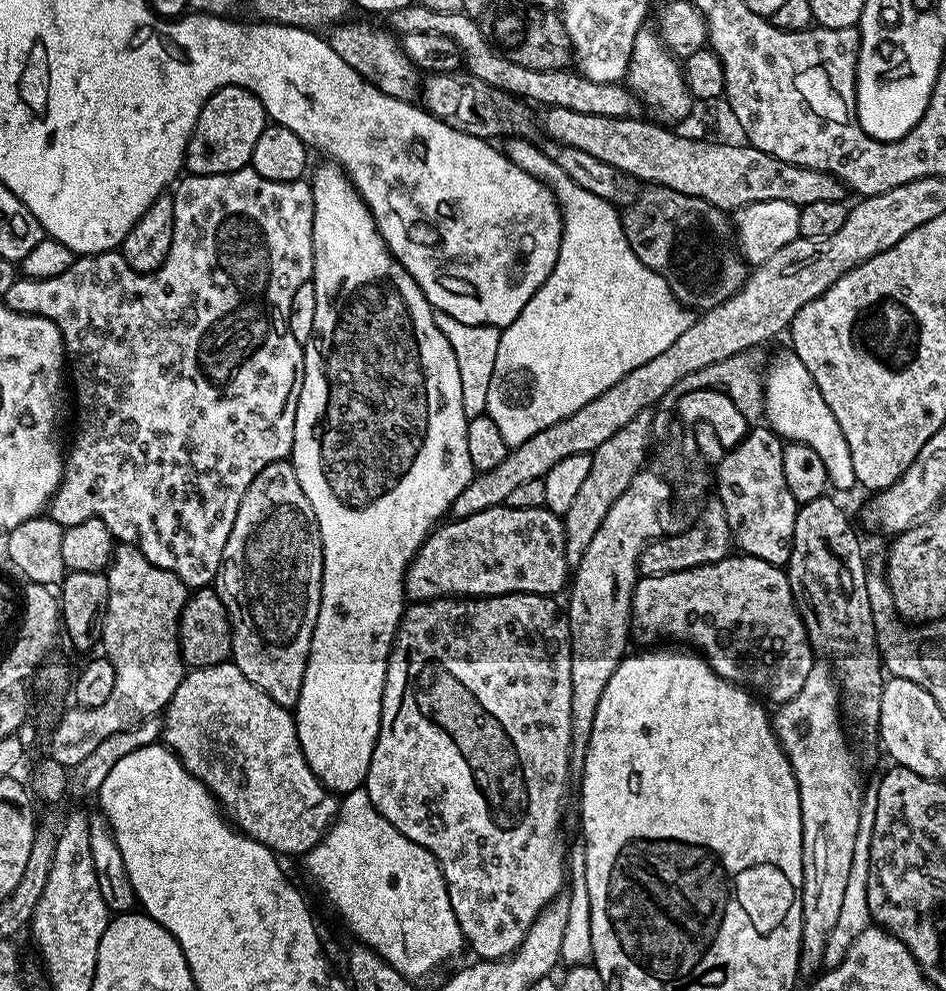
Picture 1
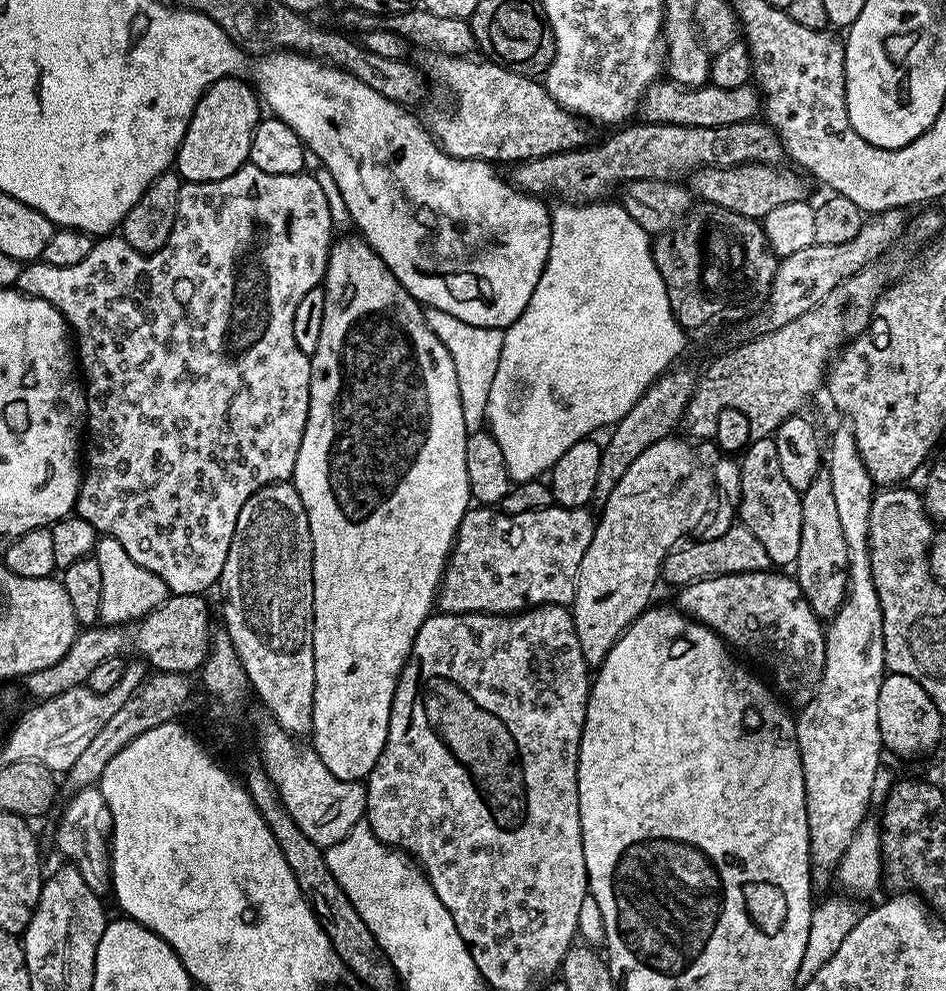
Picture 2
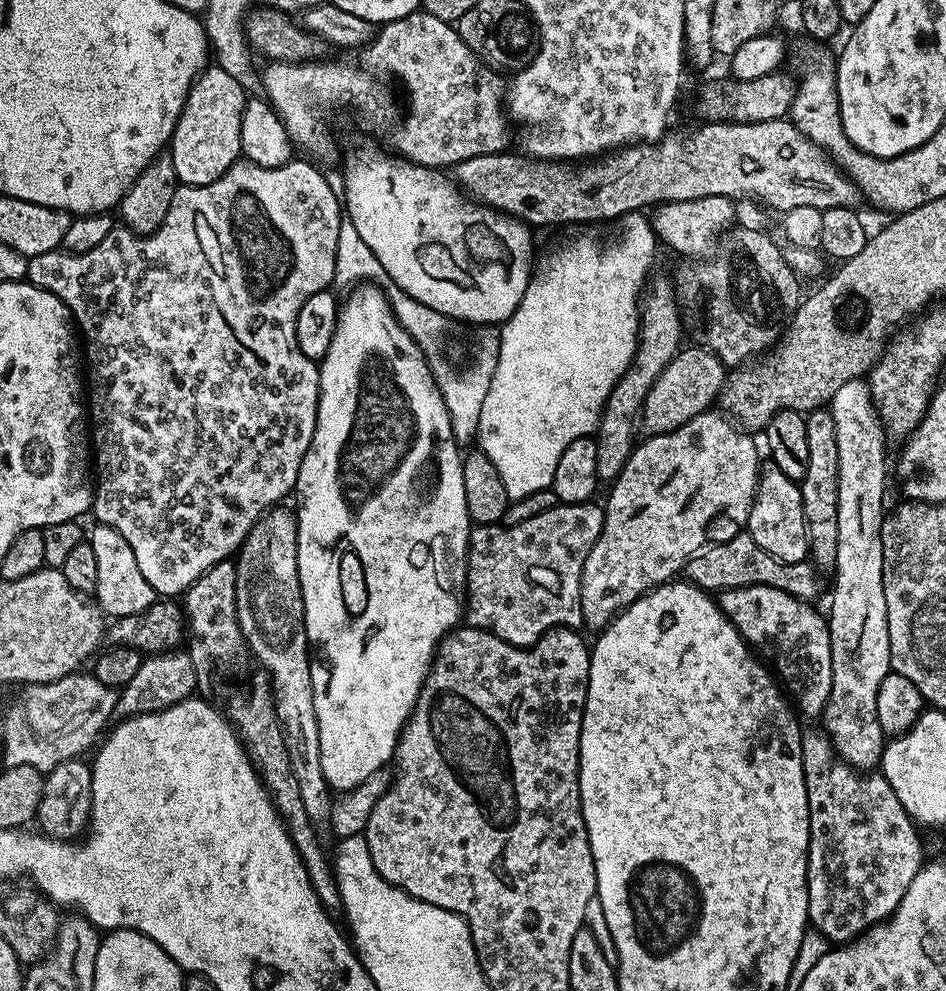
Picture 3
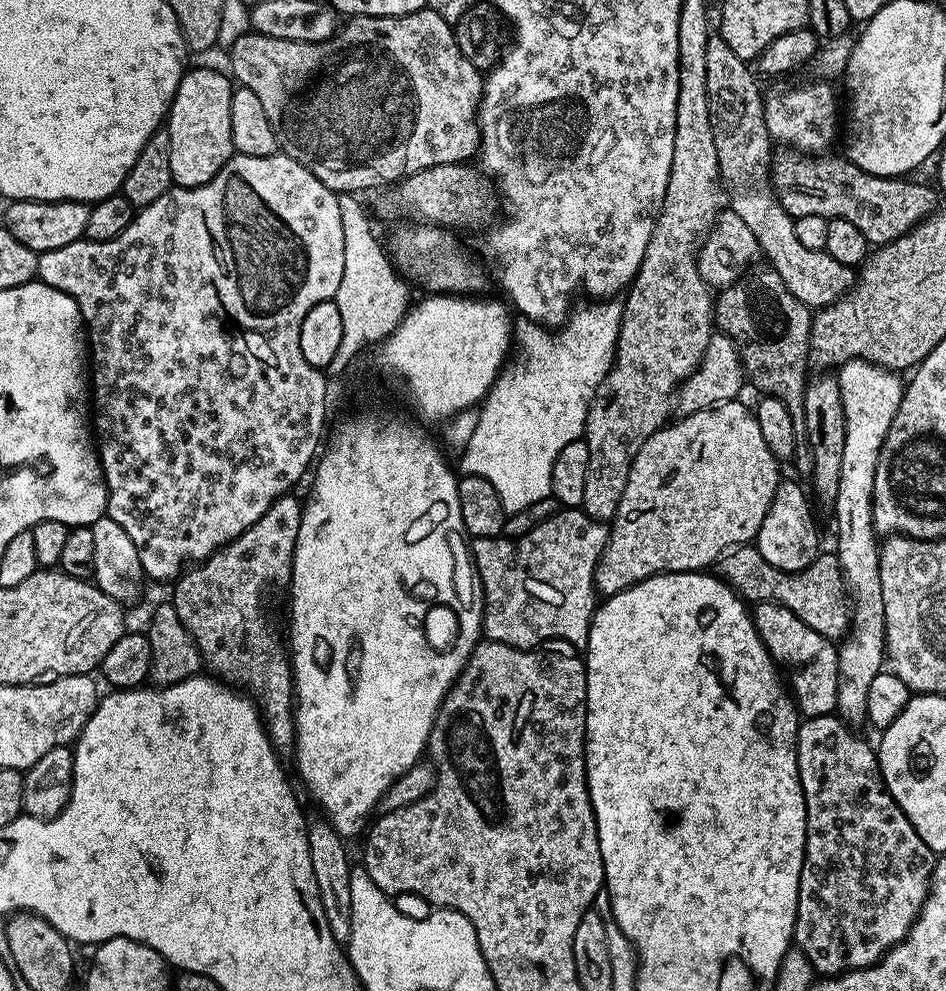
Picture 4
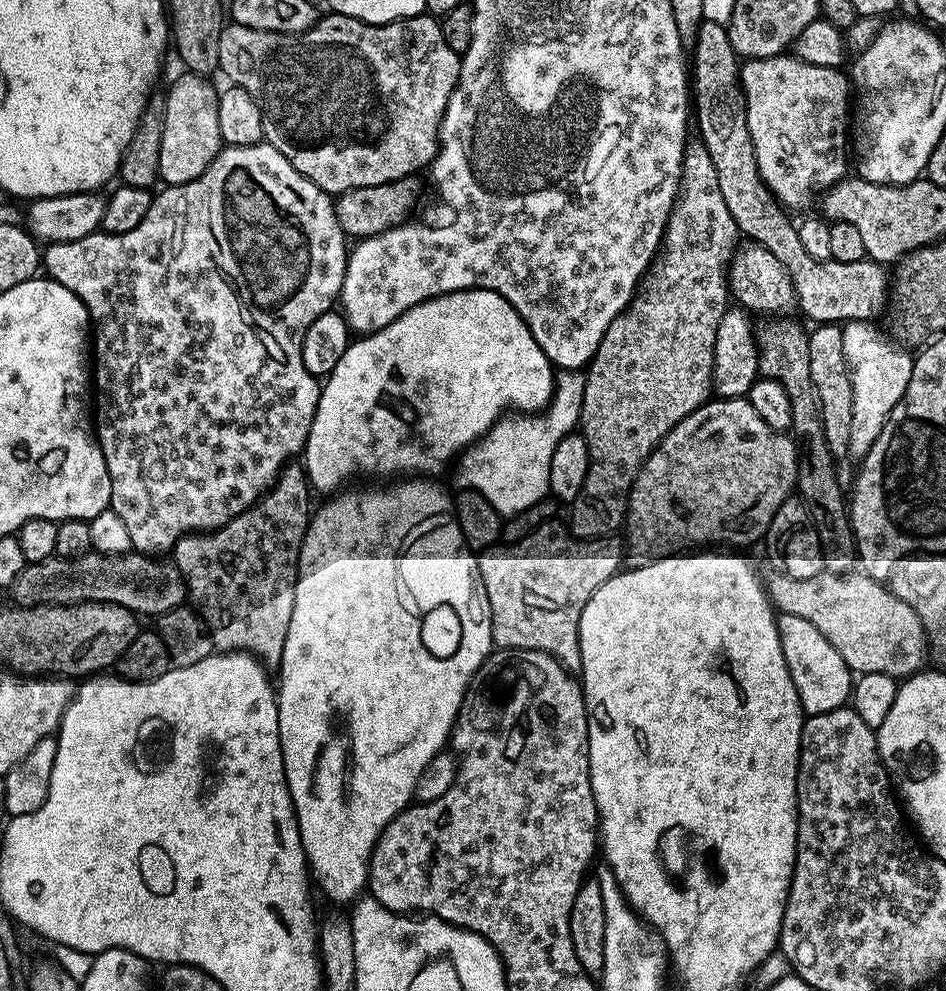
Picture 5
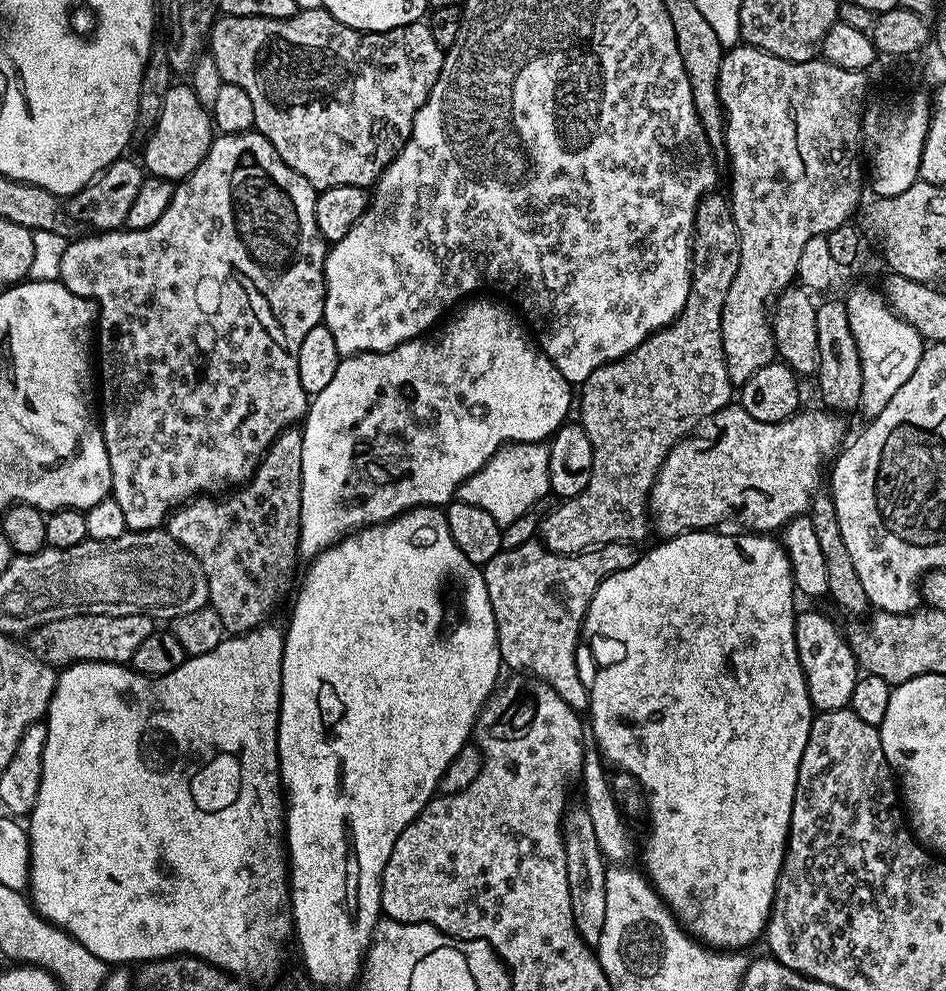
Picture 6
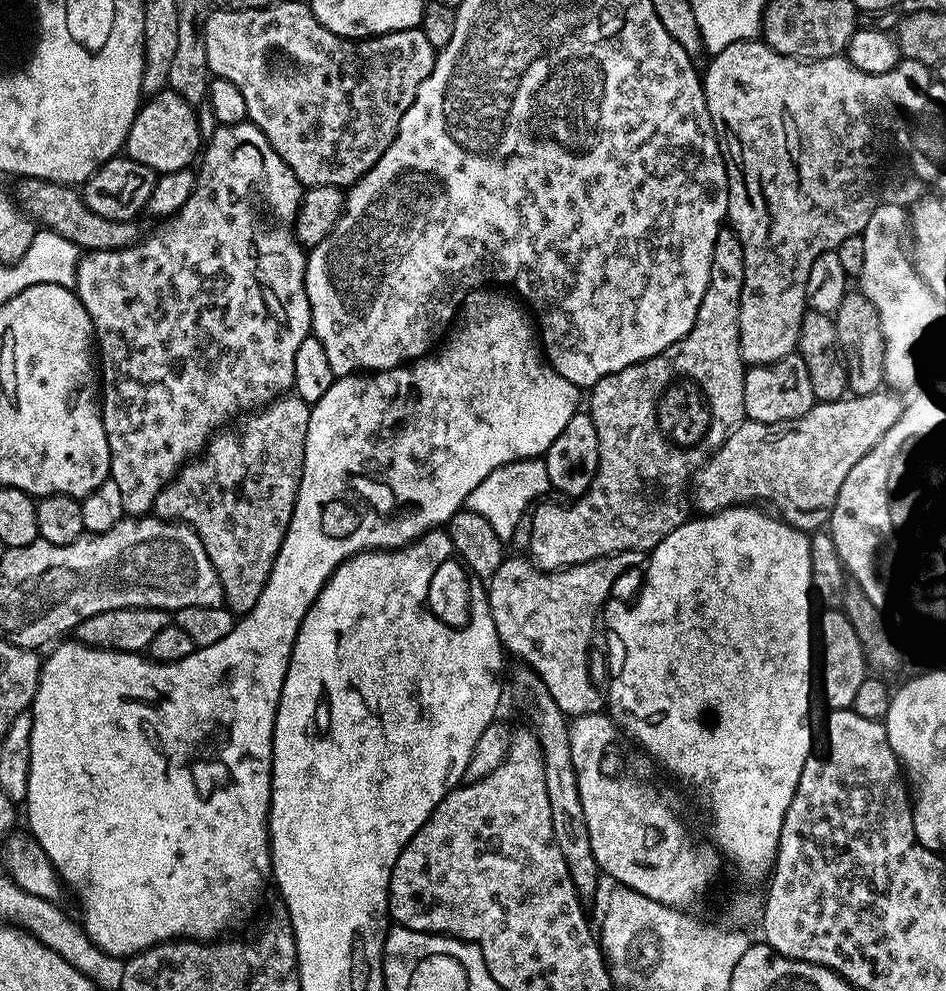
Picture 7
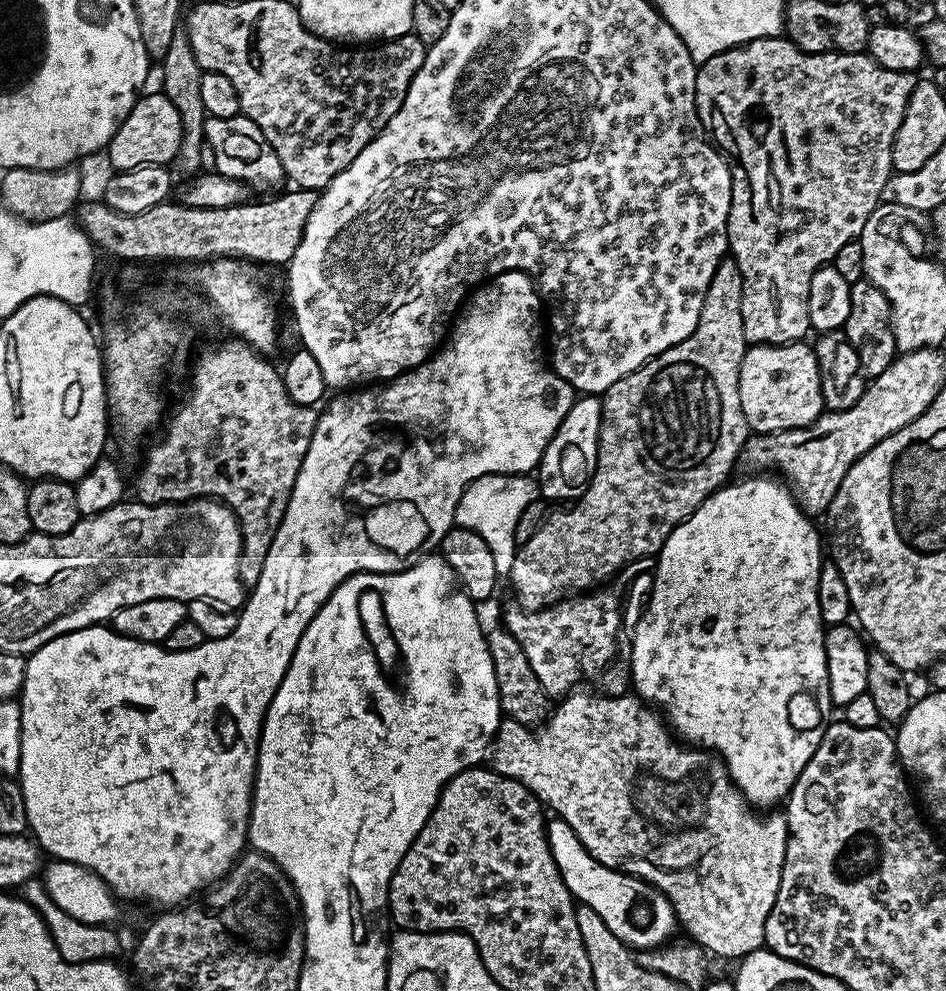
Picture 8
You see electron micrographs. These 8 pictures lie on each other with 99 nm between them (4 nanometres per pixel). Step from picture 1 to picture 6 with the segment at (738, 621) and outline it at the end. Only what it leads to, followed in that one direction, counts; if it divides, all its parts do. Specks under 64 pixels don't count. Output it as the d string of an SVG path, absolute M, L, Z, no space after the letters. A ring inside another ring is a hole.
M797 611L794 638L798 646L798 658L808 683L808 693L813 709L833 712L848 708L852 703L854 686L858 679L858 665L847 635L828 616L820 612Z

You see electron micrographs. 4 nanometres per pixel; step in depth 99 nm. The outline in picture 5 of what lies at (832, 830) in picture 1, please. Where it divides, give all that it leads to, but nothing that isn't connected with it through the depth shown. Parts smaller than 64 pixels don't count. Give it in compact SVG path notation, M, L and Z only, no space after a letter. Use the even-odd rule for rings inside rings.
M850 320L843 325L842 350L846 354L850 386L854 390L854 410L850 417L850 446L848 447L848 456L852 458L864 457L870 450L870 446L874 444L874 438L882 434L882 426L886 426L886 418L890 418L902 394L906 394L906 386L910 382L912 373L913 353L910 354L902 345L887 340L874 325L875 323L867 320Z

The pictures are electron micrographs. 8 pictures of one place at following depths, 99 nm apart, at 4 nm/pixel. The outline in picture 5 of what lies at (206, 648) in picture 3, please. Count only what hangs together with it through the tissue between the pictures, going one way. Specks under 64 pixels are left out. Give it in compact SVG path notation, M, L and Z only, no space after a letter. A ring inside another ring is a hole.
M289 462L280 471L268 493L260 497L238 518L213 532L184 536L170 550L176 569L184 576L187 599L203 618L212 639L213 649L222 652L249 652L265 669L279 669L282 650L286 650L286 630L290 630L290 614L294 614L296 579L300 573L300 551L308 529L308 473L300 462Z

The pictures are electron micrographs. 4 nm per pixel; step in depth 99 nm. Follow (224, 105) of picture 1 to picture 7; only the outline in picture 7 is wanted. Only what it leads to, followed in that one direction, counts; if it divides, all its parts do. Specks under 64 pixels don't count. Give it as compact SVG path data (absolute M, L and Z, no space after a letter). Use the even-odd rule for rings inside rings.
M170 90L159 92L157 96L147 97L141 103L130 126L126 145L128 159L142 162L142 166L150 166L157 174L189 167L193 163L191 160L197 159L202 148L196 111L193 105L187 104L178 94Z

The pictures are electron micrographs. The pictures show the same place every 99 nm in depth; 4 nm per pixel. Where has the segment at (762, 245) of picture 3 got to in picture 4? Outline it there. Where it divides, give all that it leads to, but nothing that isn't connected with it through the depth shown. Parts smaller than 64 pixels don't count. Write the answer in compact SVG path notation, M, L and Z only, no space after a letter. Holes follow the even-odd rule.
M771 270L751 273L752 280L745 279L723 289L714 300L714 324L723 335L729 336L740 352L740 361L744 367L744 375L764 396L778 398L790 410L790 418L794 422L794 430L800 434L804 431L804 392L808 389L810 375L810 349L812 347L813 309L807 308L790 290L786 290L786 282L778 278Z

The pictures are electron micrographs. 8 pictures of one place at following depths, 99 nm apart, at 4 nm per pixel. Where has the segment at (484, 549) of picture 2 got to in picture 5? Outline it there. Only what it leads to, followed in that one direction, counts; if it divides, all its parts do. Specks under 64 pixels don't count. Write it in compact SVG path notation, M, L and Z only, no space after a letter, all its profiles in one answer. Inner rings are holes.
M546 523L540 528L530 533L524 540L519 540L516 544L507 546L496 546L491 550L484 550L479 553L478 563L480 565L480 581L484 584L484 593L488 599L490 606L490 618L492 619L492 643L497 649L505 648L521 648L522 650L538 650L539 652L549 652L563 668L567 668L569 672L576 674L580 670L580 619L582 618L582 610L586 606L586 602L590 602L590 598L594 594L594 590L598 590L598 586L602 586L602 582L606 582L611 576L621 571L623 560L626 560L626 544L619 535L613 534L603 538L577 538L567 531L555 532L551 523Z

